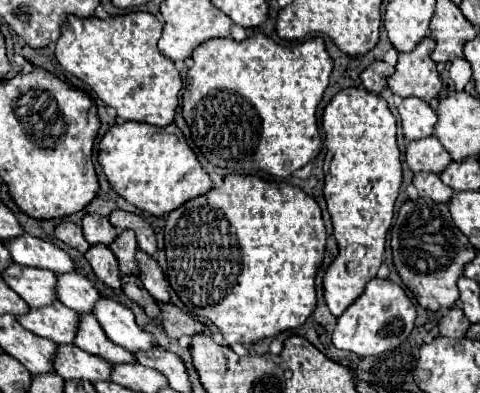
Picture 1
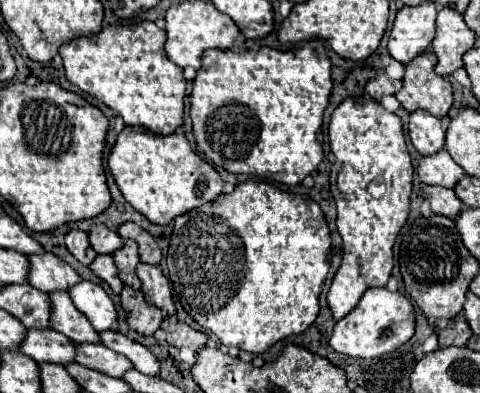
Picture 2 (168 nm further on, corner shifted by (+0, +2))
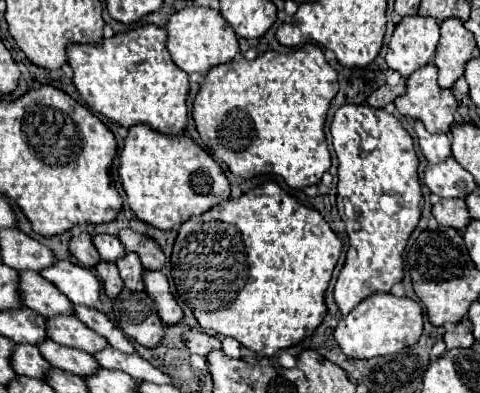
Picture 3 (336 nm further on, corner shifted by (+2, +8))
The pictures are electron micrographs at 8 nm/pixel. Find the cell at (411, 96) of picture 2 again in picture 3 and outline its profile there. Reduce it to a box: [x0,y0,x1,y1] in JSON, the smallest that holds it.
[395,64,457,132]

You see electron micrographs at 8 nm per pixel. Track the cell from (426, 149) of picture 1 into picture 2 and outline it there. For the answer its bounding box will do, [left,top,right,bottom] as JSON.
[419,150,463,188]

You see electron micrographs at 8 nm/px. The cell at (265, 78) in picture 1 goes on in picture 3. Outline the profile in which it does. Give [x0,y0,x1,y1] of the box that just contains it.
[193,42,337,188]

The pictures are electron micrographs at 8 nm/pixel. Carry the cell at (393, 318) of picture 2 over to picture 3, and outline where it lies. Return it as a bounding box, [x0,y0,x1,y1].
[335,292,423,358]

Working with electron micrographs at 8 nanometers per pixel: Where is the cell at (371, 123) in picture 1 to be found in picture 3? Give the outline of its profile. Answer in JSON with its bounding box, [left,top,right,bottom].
[331,104,421,314]

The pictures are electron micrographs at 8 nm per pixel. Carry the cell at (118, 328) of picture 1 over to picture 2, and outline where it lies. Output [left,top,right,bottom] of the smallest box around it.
[67,280,117,332]

